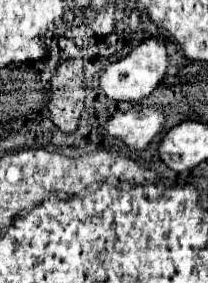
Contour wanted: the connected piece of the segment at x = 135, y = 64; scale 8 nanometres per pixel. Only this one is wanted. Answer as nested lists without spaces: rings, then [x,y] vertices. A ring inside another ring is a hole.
[[[150,38],[146,42],[142,42],[136,50],[132,50],[126,58],[122,58],[120,62],[110,64],[102,76],[100,76],[100,86],[104,90],[104,94],[112,100],[130,100],[130,102],[138,102],[144,96],[148,96],[164,78],[166,70],[168,70],[168,50],[166,50],[166,42],[162,38]]]

